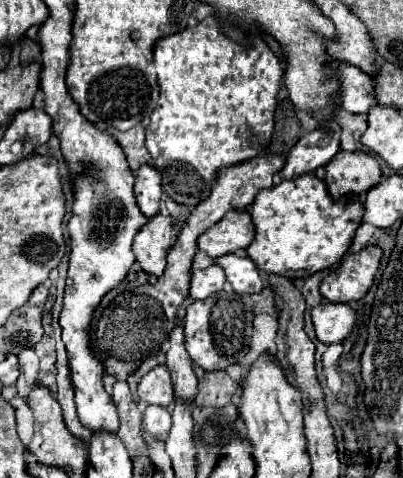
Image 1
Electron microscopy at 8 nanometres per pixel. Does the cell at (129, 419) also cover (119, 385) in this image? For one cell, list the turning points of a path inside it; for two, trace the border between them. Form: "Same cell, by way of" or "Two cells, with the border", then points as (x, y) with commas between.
Same cell, by way of (127, 418)

